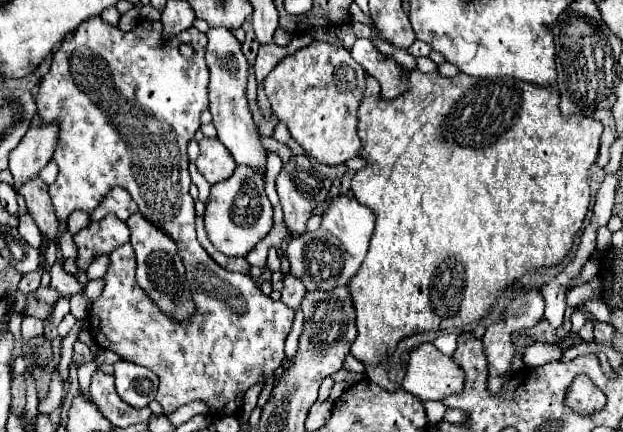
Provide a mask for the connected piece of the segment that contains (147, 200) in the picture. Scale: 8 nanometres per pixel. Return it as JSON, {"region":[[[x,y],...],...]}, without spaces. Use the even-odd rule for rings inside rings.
{"region":[[[90,17],[88,21],[84,21],[74,33],[72,37],[64,39],[62,45],[54,51],[52,55],[52,67],[48,71],[48,75],[42,77],[40,81],[40,89],[38,89],[38,95],[36,95],[36,105],[38,105],[38,115],[44,123],[50,123],[54,119],[60,119],[60,139],[58,139],[58,145],[56,145],[56,151],[54,151],[54,161],[58,163],[58,177],[56,181],[50,185],[50,197],[52,197],[52,203],[54,203],[54,209],[56,209],[56,215],[62,223],[66,223],[68,215],[76,209],[82,209],[86,213],[90,213],[92,209],[98,207],[98,203],[103,200],[106,193],[120,185],[124,189],[128,189],[128,193],[132,195],[132,199],[138,203],[138,209],[140,213],[152,223],[156,225],[162,233],[168,233],[168,237],[172,237],[172,241],[176,241],[176,247],[178,247],[178,253],[180,253],[180,259],[184,261],[184,267],[186,267],[186,281],[188,281],[188,287],[192,291],[192,301],[196,305],[196,311],[194,311],[194,317],[190,317],[188,321],[176,321],[174,317],[166,315],[164,311],[160,311],[160,307],[140,289],[140,285],[136,283],[134,279],[134,269],[136,269],[136,263],[134,263],[134,251],[132,251],[132,245],[122,245],[118,249],[114,249],[114,253],[110,255],[110,265],[108,265],[108,271],[104,275],[104,289],[102,289],[102,295],[92,303],[90,307],[90,333],[94,337],[94,341],[98,343],[98,347],[102,349],[108,349],[108,351],[114,351],[118,353],[122,359],[126,361],[132,361],[132,363],[138,363],[142,367],[148,367],[152,369],[156,375],[158,375],[158,393],[156,393],[156,401],[164,407],[164,413],[170,415],[174,413],[180,405],[184,403],[190,403],[190,401],[204,401],[208,403],[216,415],[236,415],[238,411],[242,411],[242,399],[244,399],[244,393],[258,381],[258,377],[272,377],[272,373],[276,373],[276,369],[282,367],[282,361],[284,361],[284,341],[290,333],[290,327],[292,327],[292,321],[294,321],[294,311],[288,309],[288,305],[284,305],[282,301],[272,301],[270,297],[266,297],[252,281],[252,277],[248,277],[246,273],[232,273],[232,271],[226,271],[222,269],[206,251],[204,247],[198,243],[196,239],[196,227],[194,227],[194,199],[190,197],[188,193],[188,187],[190,187],[190,173],[188,173],[188,155],[186,155],[186,145],[188,141],[194,139],[194,133],[198,131],[200,127],[200,113],[204,109],[208,109],[208,65],[206,65],[206,59],[204,59],[204,47],[206,47],[206,35],[200,33],[198,29],[190,27],[186,29],[184,33],[172,37],[168,41],[168,45],[160,45],[162,43],[162,23],[160,21],[146,21],[142,19],[132,31],[124,33],[120,31],[118,27],[112,27],[110,23],[106,23],[102,17]],[[182,43],[188,43],[192,45],[194,49],[194,55],[192,57],[182,57],[178,47]]]}

